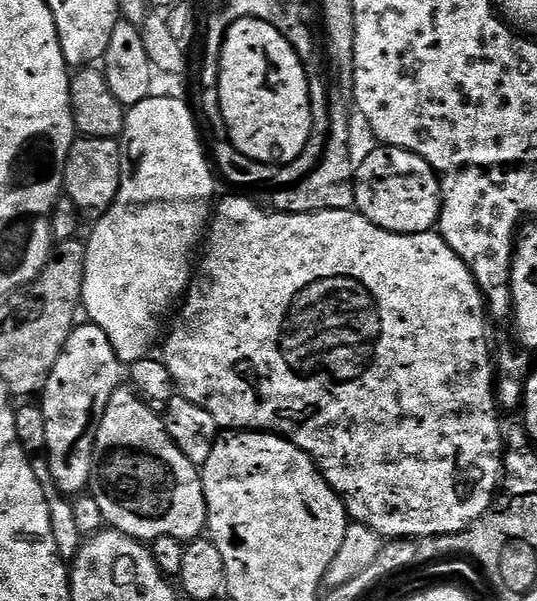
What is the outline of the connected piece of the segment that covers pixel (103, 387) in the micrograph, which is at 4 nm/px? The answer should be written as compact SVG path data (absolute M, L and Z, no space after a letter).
M83 322L76 325L66 340L61 356L53 366L49 381L43 387L39 405L45 417L45 442L47 443L45 455L49 474L53 474L55 487L68 498L74 498L88 491L93 470L93 446L97 426L104 416L109 398L121 386L121 371L123 371L123 365L113 353L113 346L110 345L104 330L96 324Z

